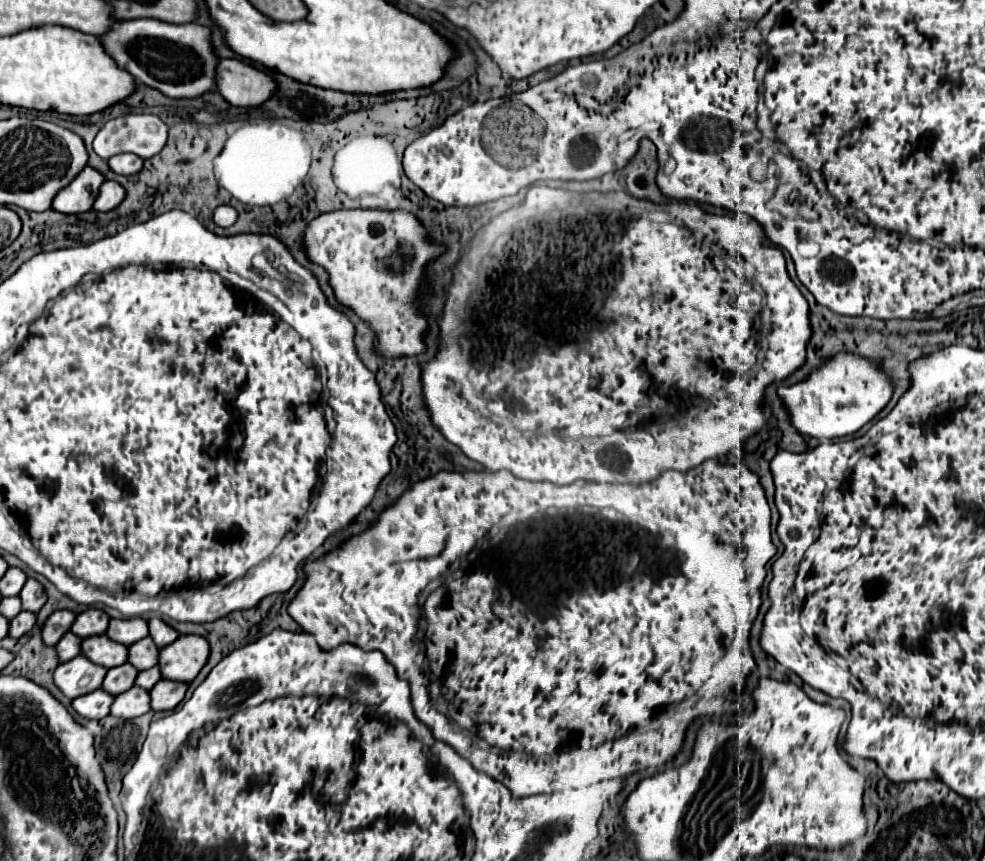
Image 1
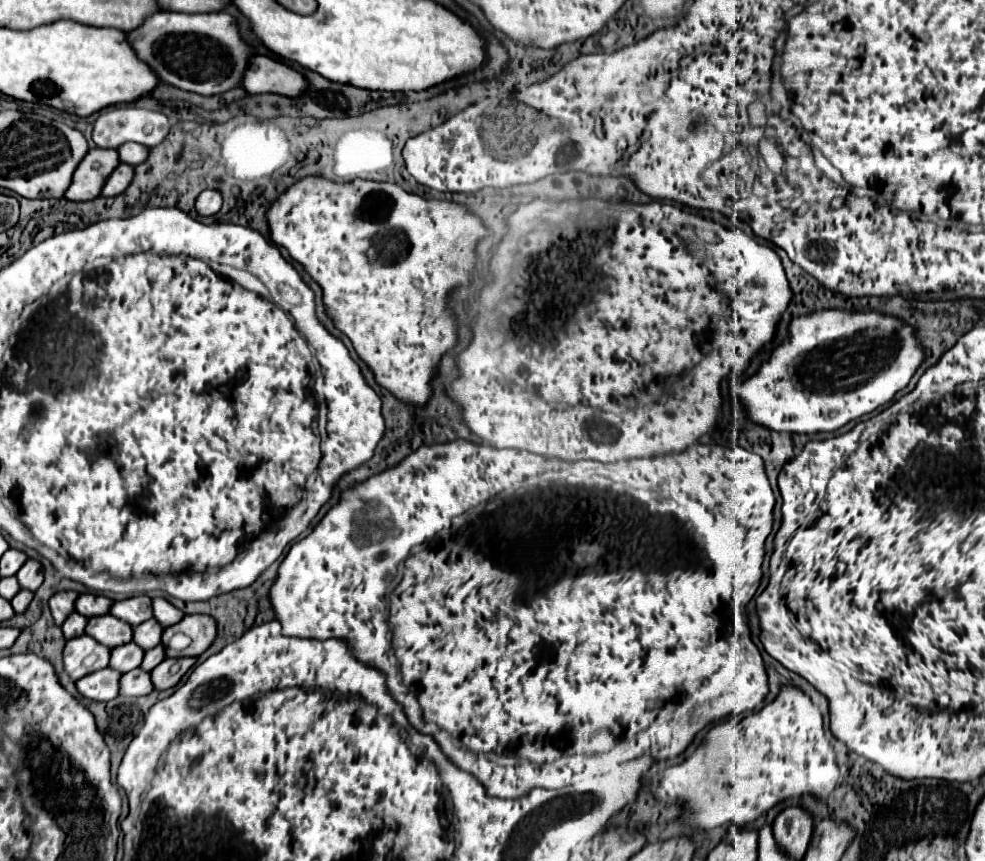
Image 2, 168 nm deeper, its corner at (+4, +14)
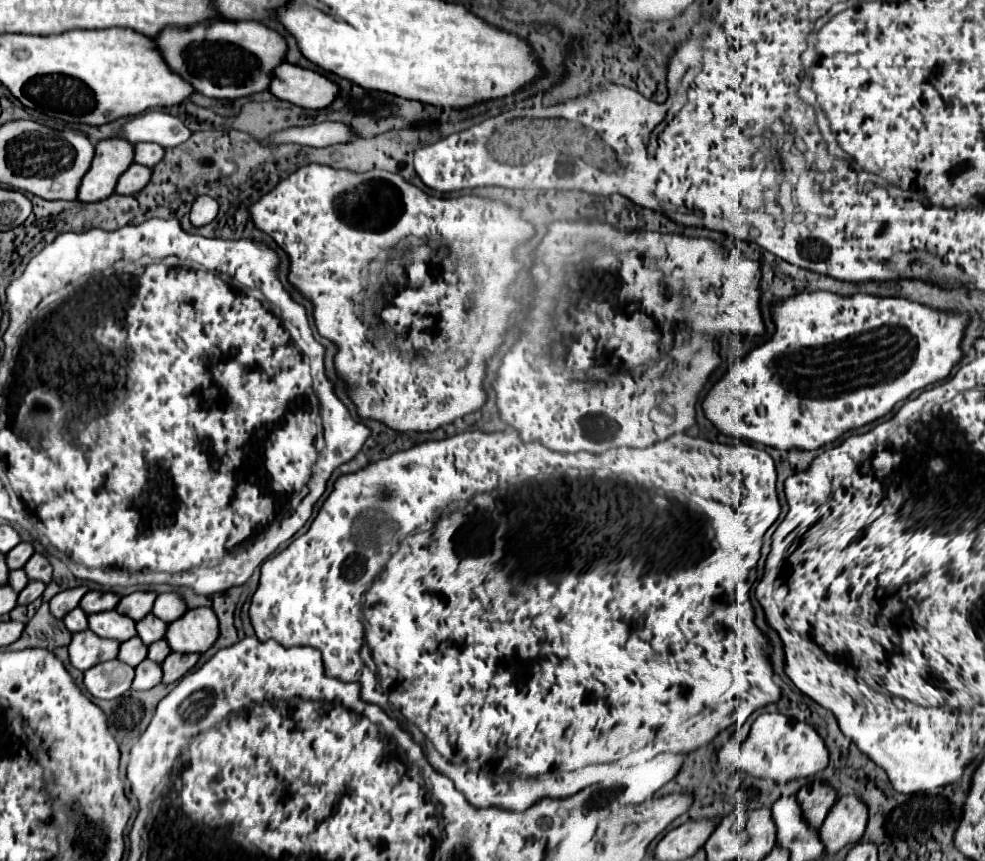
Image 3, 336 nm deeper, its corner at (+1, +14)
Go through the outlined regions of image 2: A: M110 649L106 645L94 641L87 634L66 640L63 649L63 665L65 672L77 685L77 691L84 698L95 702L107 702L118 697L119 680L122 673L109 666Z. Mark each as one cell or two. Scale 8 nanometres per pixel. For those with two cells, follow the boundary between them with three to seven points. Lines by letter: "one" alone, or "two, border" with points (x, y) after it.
A: two, border (107, 667), (88, 672), (75, 682)

